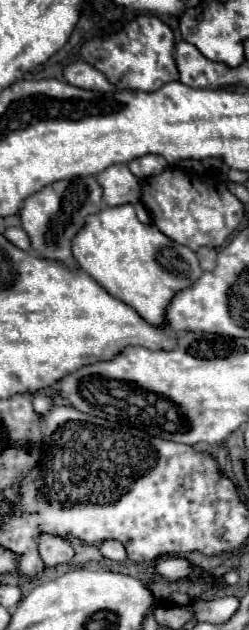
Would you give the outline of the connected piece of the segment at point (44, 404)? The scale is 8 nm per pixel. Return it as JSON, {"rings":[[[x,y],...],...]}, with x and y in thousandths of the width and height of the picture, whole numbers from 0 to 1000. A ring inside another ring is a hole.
{"rings":[[[137,627],[129,630],[129,643],[137,643],[137,652],[161,656],[161,659],[185,659],[201,649],[209,649],[209,633],[185,630],[185,627]]]}

